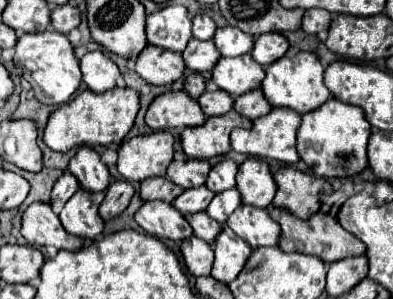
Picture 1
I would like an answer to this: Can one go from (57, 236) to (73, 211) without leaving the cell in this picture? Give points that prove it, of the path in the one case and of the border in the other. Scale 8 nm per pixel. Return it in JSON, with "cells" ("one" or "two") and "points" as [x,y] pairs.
{"cells":"two","points":[[59,214],[60,221],[62,222],[64,229],[68,233],[71,233],[76,237],[86,239],[87,241]]}

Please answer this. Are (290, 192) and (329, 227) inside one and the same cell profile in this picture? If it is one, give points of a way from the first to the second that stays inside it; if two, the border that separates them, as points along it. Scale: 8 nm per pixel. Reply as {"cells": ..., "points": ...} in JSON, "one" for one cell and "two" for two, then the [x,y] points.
{"cells":"two","points":[[272,204],[291,211],[294,215],[300,216],[300,219],[309,219],[320,210]]}

